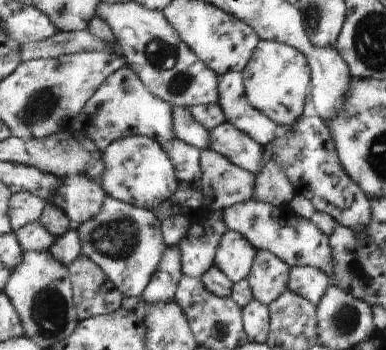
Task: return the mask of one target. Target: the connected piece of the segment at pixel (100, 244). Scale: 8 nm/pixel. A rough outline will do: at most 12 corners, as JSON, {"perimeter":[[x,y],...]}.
{"perimeter":[[113,197],[77,228],[81,252],[142,296],[167,244],[151,209]]}

